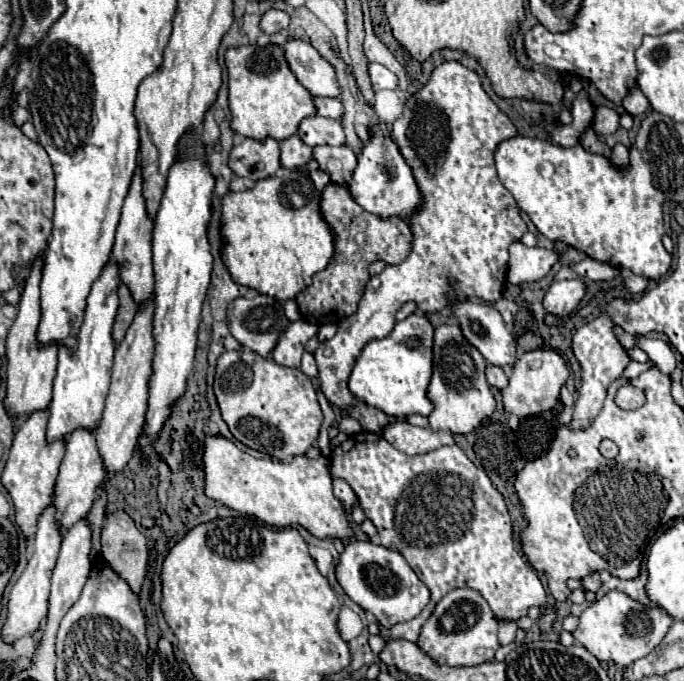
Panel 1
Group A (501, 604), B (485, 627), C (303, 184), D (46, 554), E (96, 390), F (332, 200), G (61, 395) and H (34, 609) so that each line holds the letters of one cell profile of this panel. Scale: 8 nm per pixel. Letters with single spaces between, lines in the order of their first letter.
A
B
C
D H
E G
F

